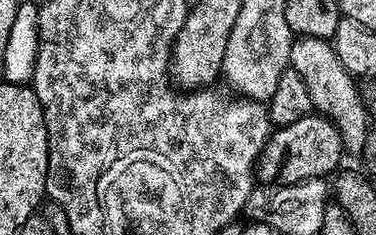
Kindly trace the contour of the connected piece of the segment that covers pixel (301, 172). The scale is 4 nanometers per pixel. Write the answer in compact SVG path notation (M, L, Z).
M314 112L293 124L278 126L270 133L258 162L257 174L262 183L290 186L332 175L342 165L341 157L346 154L339 128L331 119Z

